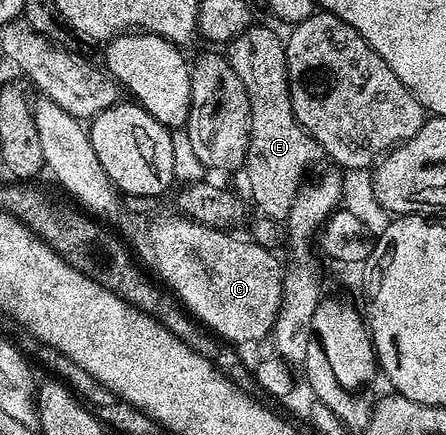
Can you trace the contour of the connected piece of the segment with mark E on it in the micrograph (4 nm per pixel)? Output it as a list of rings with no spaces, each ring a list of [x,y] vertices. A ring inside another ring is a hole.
[[[253,25],[238,33],[232,42],[227,44],[226,54],[234,73],[246,88],[246,97],[250,97],[250,137],[248,138],[248,152],[244,158],[242,175],[248,178],[248,191],[256,202],[256,207],[261,216],[277,221],[287,220],[290,209],[296,200],[302,184],[305,182],[308,170],[316,163],[316,158],[321,158],[320,147],[309,137],[306,129],[298,125],[294,117],[294,109],[290,105],[290,91],[288,89],[288,74],[286,73],[286,53],[284,52],[285,40],[280,39],[268,27]]]

